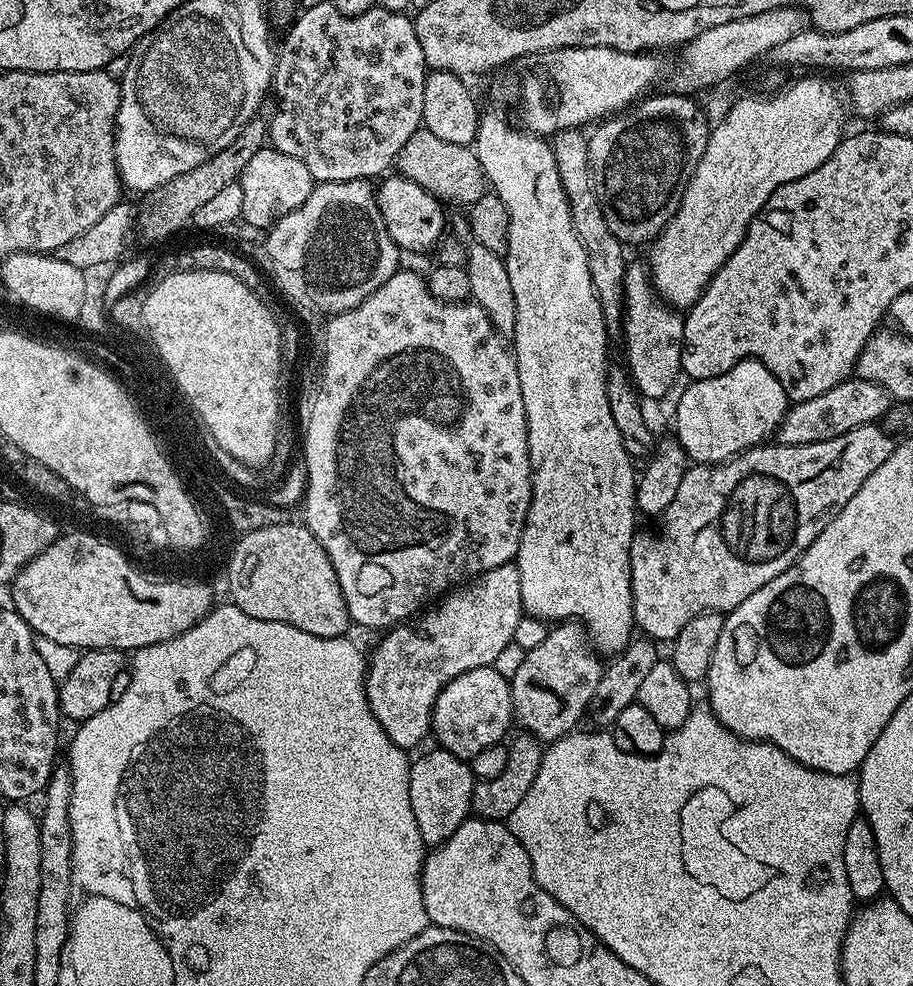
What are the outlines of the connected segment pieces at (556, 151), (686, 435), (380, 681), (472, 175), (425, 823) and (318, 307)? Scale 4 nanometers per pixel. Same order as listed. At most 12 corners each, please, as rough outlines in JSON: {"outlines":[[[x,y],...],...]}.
{"outlines":[[[588,136],[551,137],[609,337],[624,318],[625,245],[602,218]],[[764,363],[689,383],[674,436],[720,464],[765,443],[789,407]],[[515,563],[451,589],[367,661],[405,750],[440,692],[495,665],[523,615]],[[423,126],[395,158],[399,175],[467,210],[489,191],[475,147]],[[442,747],[411,761],[410,810],[425,845],[469,819],[469,761]],[[367,179],[267,229],[286,299],[357,308],[401,267]]]}

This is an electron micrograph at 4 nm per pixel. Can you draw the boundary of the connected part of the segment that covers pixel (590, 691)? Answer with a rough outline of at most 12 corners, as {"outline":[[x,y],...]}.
{"outline":[[579,623],[549,627],[510,678],[515,723],[577,731],[602,671]]}

